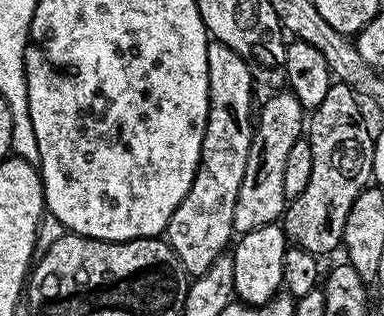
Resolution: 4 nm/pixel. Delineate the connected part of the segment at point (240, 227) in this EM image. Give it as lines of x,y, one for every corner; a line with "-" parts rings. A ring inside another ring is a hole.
283,91
263,103
262,114
259,117
257,114
252,129
248,163
244,167
244,179
236,195
235,234
241,235
275,224
285,213
288,199
284,195
284,162
288,159
288,151
292,151
292,143
299,141
303,133
304,110
296,95

